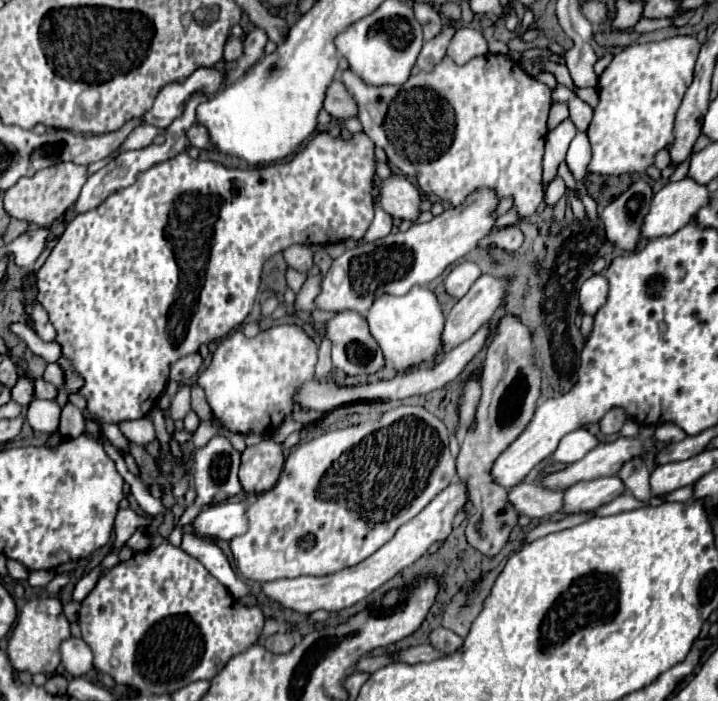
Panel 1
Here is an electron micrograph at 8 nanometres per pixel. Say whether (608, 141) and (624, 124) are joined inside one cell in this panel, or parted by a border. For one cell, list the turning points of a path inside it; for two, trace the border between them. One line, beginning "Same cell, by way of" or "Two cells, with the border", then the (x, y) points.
Same cell, by way of (616, 131)

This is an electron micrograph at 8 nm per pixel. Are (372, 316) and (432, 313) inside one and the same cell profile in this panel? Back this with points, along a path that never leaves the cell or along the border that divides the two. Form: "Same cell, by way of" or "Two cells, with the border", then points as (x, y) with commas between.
Same cell, by way of (413, 317)

